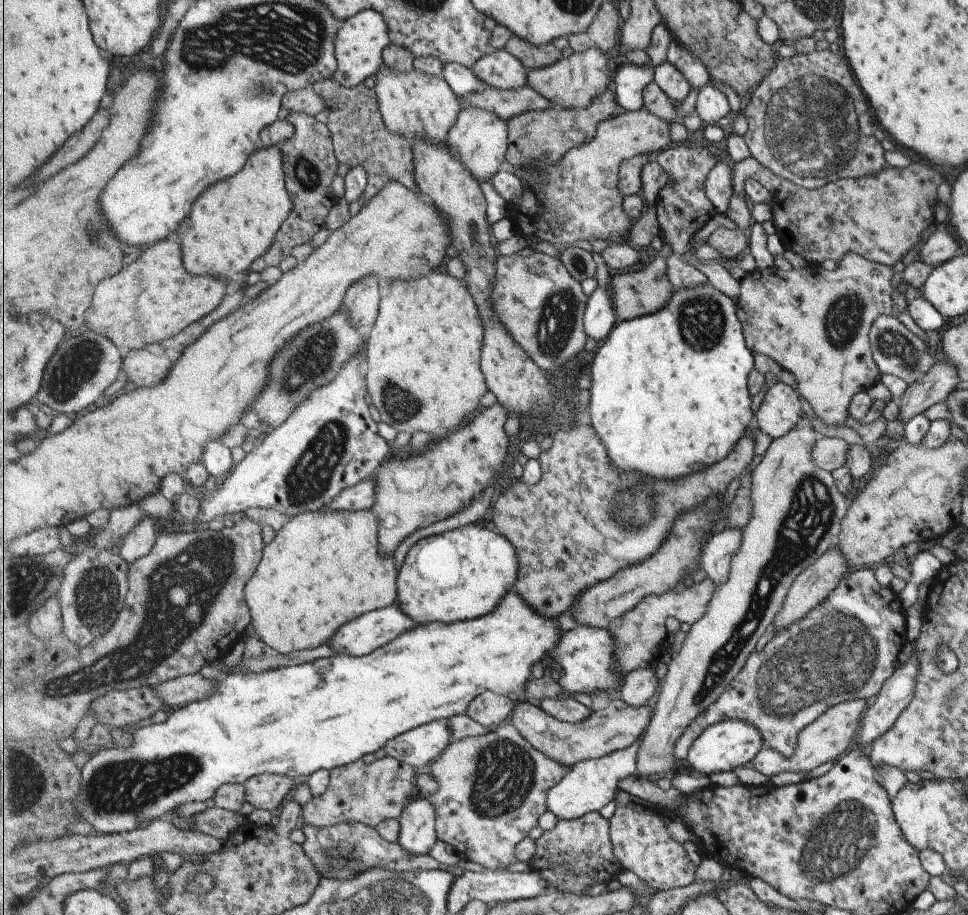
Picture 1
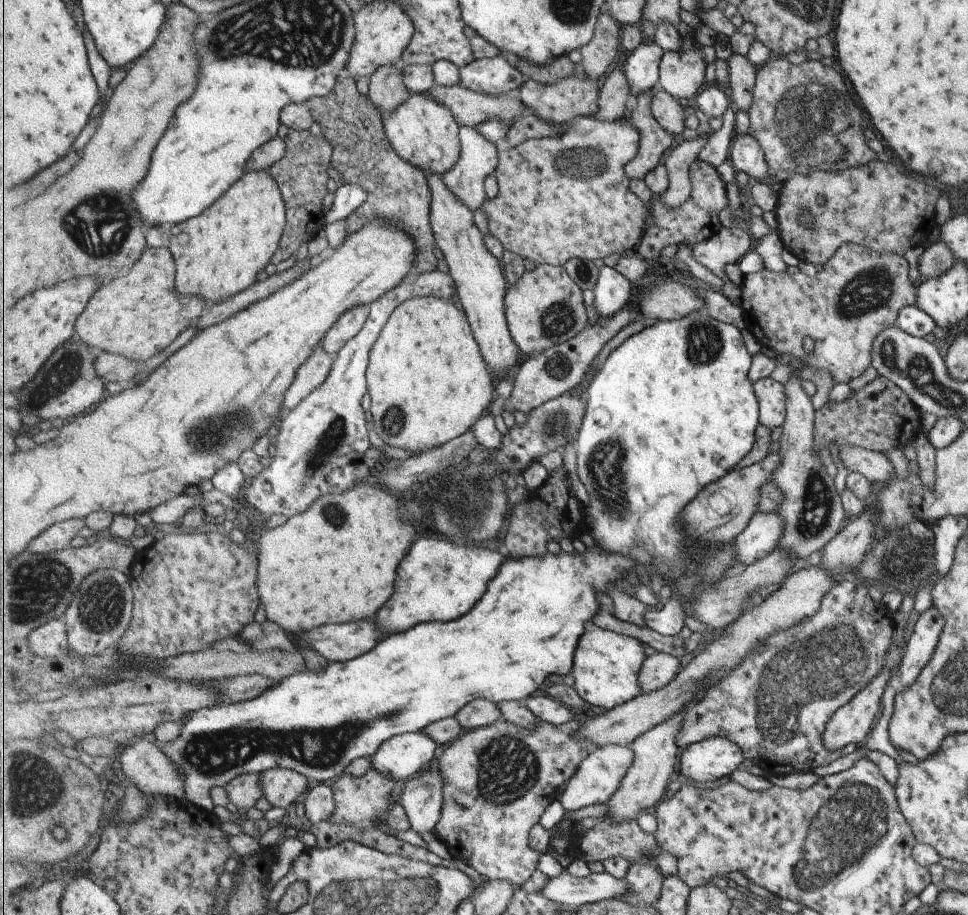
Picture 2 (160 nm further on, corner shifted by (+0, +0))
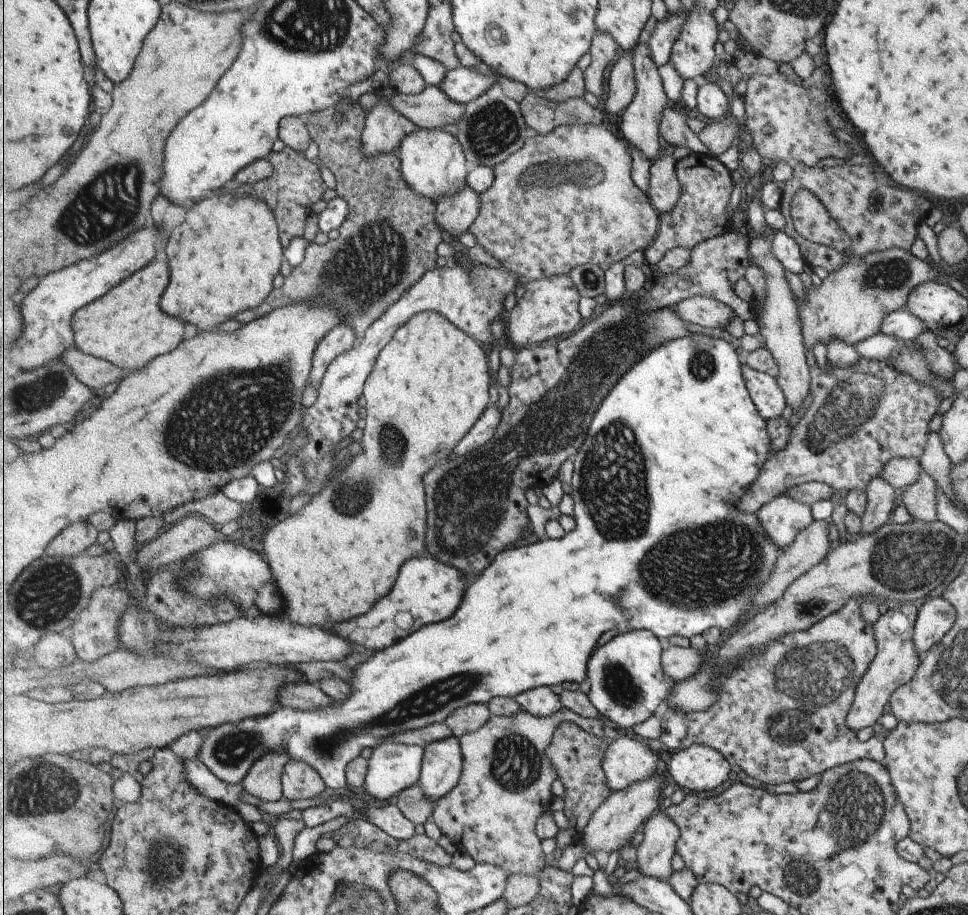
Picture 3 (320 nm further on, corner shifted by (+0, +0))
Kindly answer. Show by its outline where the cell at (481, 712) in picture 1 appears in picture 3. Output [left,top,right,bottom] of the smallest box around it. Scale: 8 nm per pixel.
[446,703,493,738]

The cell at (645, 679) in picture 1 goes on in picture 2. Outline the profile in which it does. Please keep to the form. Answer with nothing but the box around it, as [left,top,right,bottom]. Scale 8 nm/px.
[640,652,681,693]

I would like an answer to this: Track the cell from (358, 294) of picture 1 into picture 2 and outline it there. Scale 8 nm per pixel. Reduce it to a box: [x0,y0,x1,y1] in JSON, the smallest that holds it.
[321,305,370,356]

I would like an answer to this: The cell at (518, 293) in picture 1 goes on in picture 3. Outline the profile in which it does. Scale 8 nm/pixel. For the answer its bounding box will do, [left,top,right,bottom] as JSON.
[505,275,585,346]

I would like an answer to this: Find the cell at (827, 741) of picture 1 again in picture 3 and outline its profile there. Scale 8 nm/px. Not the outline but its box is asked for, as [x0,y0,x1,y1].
[845,603,920,732]

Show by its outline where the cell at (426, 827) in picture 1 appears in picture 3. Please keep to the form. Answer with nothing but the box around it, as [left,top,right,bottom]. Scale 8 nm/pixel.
[419,737,464,804]

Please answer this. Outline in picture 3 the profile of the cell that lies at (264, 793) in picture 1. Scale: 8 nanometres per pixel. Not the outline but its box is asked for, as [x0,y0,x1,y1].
[282,760,328,798]

